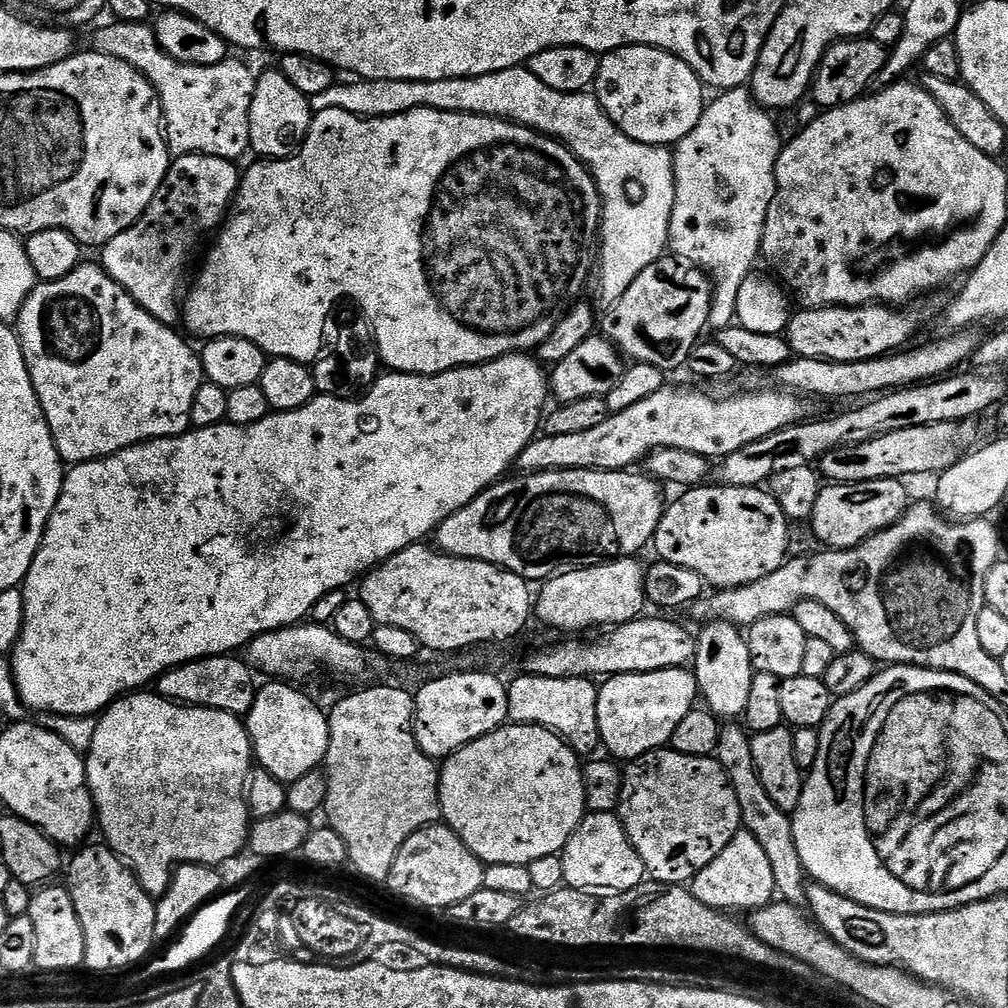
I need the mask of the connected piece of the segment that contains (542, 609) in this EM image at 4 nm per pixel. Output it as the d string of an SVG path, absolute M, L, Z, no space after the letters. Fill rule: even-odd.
M621 558L611 562L592 562L587 566L576 566L573 567L570 572L560 572L556 576L551 576L550 579L543 581L539 585L538 591L534 596L534 616L538 621L541 620L548 628L557 628L558 631L564 632L560 634L580 634L583 628L596 628L599 624L604 624L603 626L615 626L617 624L625 624L631 620L637 619L645 611L646 608L646 597L644 594L644 574L646 571L645 565L639 564L639 559L636 558Z

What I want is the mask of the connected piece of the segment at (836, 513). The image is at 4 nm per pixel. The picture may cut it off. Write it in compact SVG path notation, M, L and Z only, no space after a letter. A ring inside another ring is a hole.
M874 479L871 482L829 483L821 487L810 517L810 525L816 537L829 549L848 549L890 527L900 519L910 503L903 484L901 479Z

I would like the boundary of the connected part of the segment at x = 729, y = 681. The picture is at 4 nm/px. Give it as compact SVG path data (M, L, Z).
M709 619L701 628L704 629L696 636L694 661L694 675L699 695L708 711L718 718L743 717L754 671L748 641L737 625L725 620Z

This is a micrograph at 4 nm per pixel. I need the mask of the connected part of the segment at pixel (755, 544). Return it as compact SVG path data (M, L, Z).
M763 487L690 488L669 503L658 522L654 549L661 561L686 566L716 590L741 588L766 574L774 574L789 559L787 534L790 521L771 492Z

